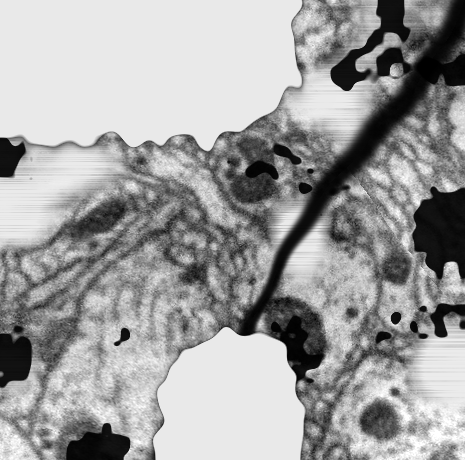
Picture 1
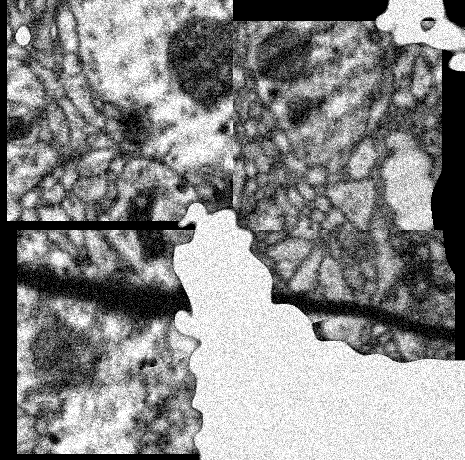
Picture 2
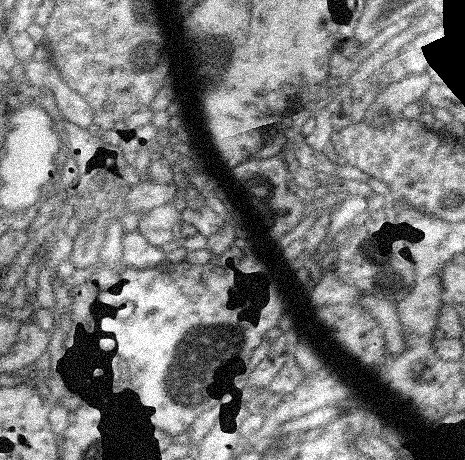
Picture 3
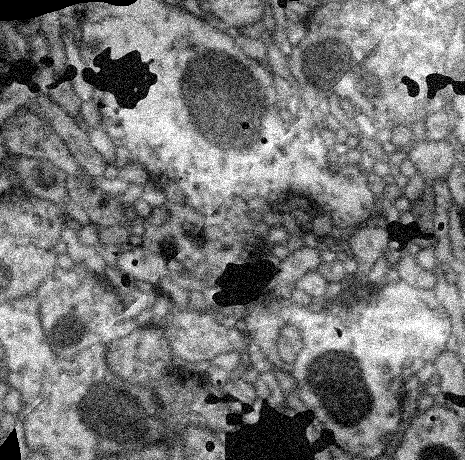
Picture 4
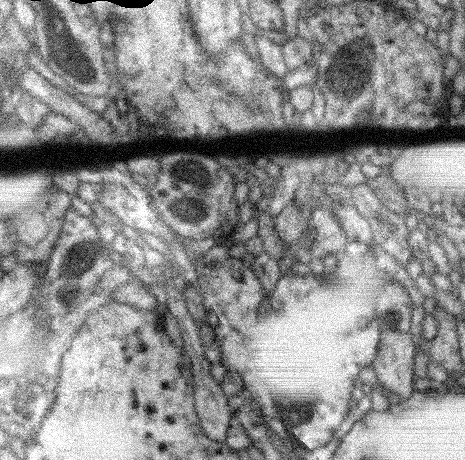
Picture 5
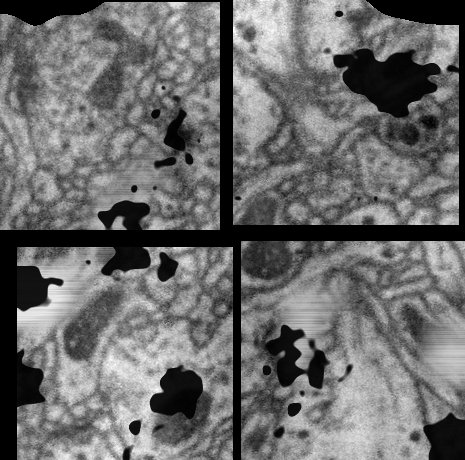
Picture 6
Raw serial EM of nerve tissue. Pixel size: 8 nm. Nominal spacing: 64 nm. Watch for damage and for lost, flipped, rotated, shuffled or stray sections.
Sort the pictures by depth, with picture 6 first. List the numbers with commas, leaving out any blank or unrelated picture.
6, 1, 5, 3, 2, 4

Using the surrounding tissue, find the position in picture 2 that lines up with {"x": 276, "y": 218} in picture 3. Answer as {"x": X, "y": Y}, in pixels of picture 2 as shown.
{"x": 139, "y": 236}

